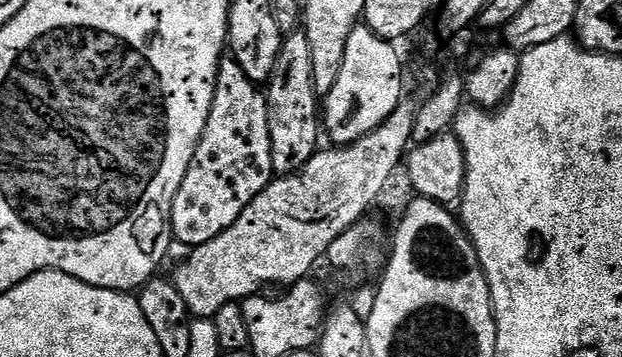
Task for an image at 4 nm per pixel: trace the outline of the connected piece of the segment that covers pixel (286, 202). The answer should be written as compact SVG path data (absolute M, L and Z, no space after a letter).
M409 101L399 103L398 108L372 133L360 137L360 141L350 143L347 147L331 146L331 151L319 149L301 171L292 175L283 175L271 179L240 217L220 237L208 241L204 245L193 248L190 255L172 274L174 288L184 297L184 305L188 305L191 316L198 319L213 320L214 315L224 305L249 299L259 294L269 283L286 283L293 285L311 274L310 270L318 263L318 258L325 256L330 250L332 241L340 237L340 233L356 225L367 214L366 211L382 195L382 190L390 183L394 170L401 168L404 156L412 143L412 129L416 114L415 104Z

